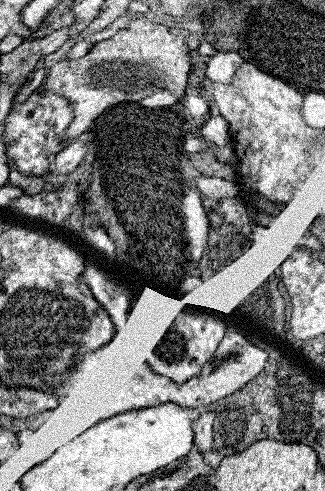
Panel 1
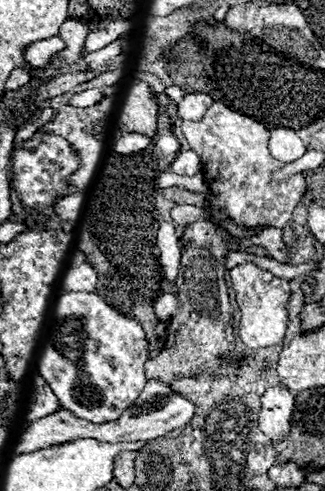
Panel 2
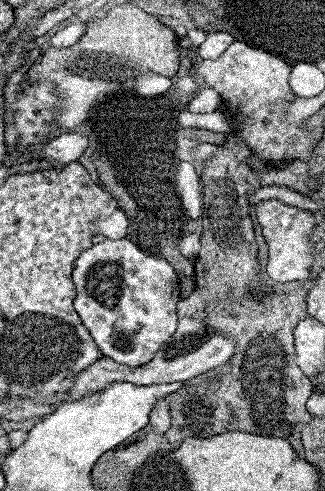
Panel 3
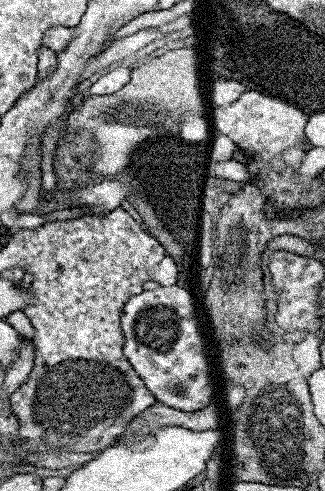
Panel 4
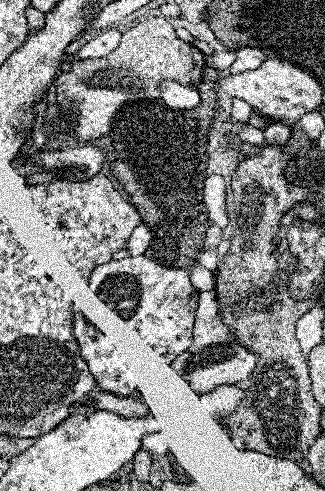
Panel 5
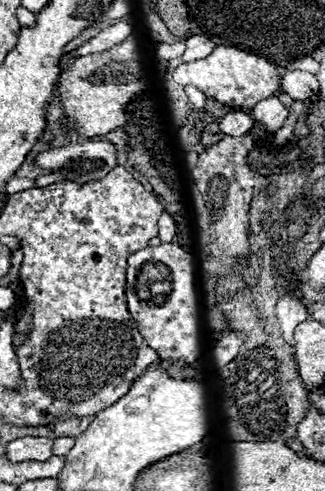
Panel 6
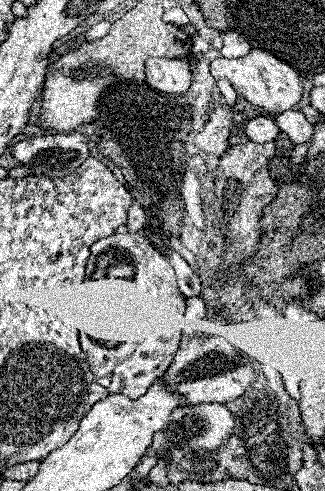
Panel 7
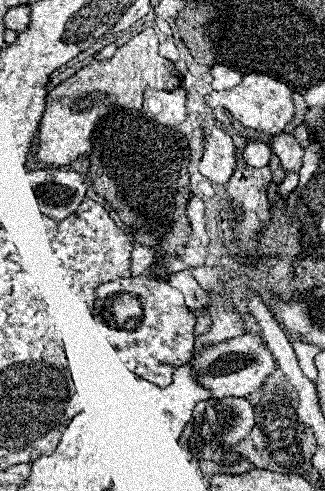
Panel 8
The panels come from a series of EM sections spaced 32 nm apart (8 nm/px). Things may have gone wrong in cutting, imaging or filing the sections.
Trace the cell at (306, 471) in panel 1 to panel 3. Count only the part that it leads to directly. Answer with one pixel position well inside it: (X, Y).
(209, 489)

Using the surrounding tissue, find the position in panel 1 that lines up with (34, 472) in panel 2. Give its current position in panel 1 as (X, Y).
(111, 440)

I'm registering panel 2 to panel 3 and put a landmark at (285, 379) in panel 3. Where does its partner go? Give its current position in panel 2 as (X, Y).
(248, 444)

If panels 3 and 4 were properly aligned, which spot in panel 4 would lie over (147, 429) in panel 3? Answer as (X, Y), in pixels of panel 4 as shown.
(204, 475)

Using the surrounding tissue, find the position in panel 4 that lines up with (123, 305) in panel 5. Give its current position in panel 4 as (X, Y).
(162, 334)

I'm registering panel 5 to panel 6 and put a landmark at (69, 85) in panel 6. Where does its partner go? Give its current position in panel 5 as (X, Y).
(65, 86)

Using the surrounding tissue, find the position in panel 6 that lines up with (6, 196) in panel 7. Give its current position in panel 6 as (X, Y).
(31, 205)

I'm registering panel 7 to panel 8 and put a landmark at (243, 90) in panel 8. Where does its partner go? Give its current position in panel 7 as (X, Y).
(250, 63)

